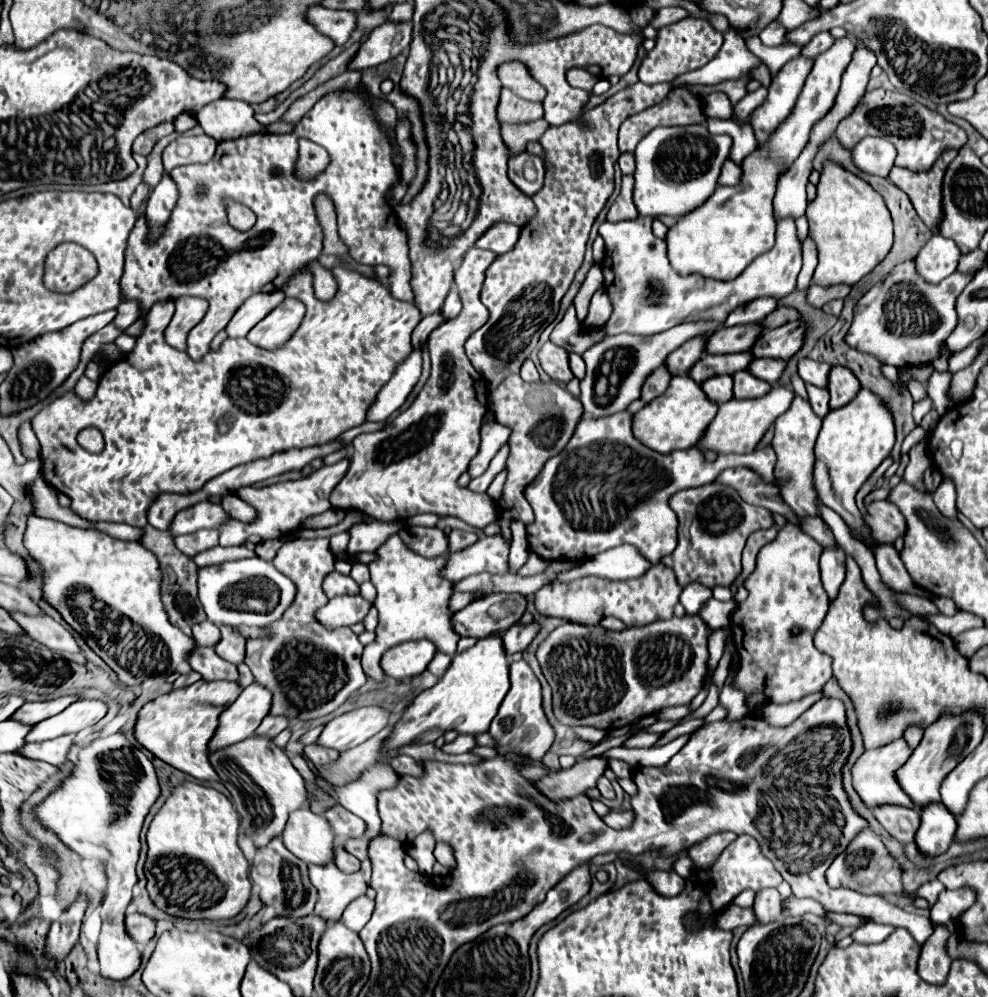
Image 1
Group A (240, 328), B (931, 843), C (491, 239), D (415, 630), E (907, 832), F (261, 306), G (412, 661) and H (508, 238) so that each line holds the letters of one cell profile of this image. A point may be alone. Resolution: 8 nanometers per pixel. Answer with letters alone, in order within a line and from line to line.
A F
B
C H
D
E
G

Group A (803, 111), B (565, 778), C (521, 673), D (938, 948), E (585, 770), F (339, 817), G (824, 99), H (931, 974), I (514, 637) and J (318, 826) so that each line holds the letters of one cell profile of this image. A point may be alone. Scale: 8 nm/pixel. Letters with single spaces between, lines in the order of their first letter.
A G
B E
C
D H
F
I
J

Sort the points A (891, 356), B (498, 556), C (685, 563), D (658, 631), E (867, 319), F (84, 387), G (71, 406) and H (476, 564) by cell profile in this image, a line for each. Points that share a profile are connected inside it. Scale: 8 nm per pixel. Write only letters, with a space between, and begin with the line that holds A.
A E
B H
C
D
F
G

